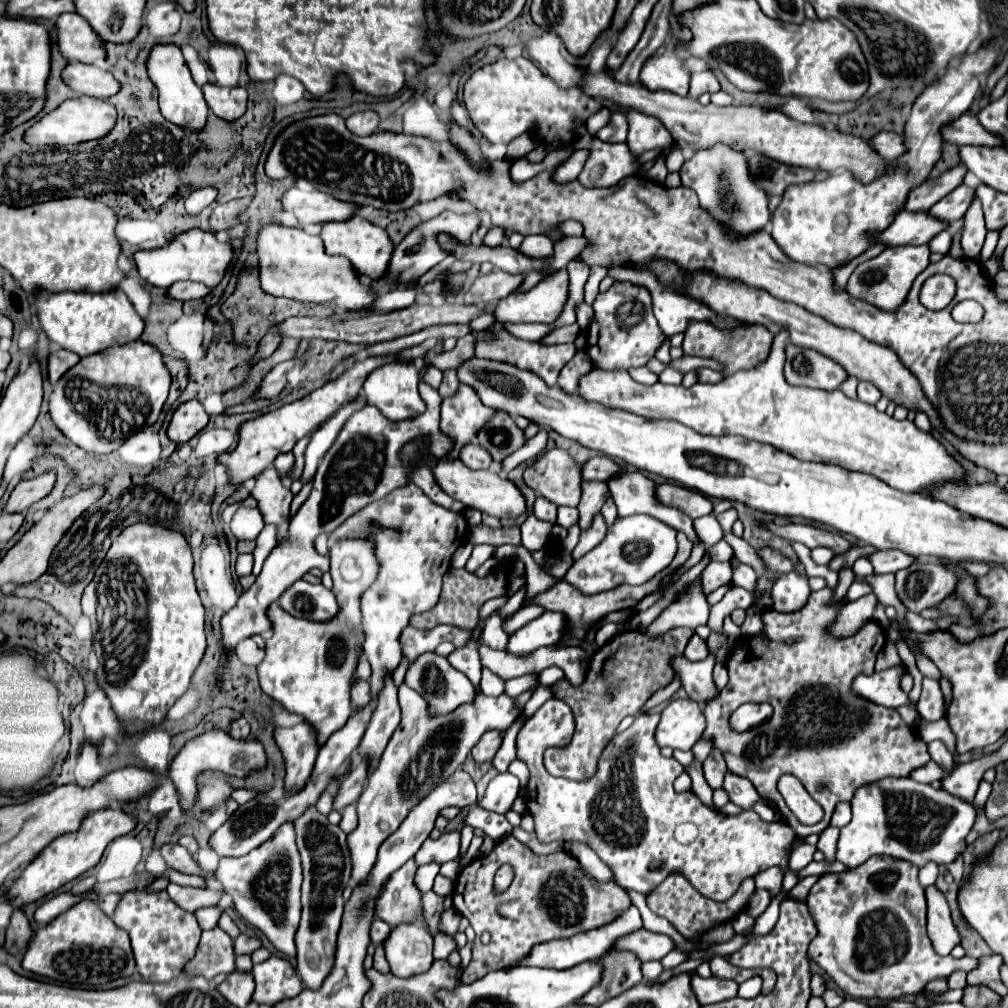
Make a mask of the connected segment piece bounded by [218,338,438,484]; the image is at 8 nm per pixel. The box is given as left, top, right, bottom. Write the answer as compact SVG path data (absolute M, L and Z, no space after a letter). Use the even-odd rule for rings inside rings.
M428 338L428 340L424 340L424 342L418 344L418 346L412 346L412 348L402 350L400 354L392 354L392 356L384 356L384 358L380 358L380 356L368 356L368 358L364 358L364 360L358 360L358 362L354 362L350 368L346 368L338 378L326 382L324 386L320 386L320 388L314 390L312 394L304 396L302 400L296 400L296 402L286 404L286 406L282 406L282 408L274 410L274 412L268 412L268 414L264 414L264 416L258 416L258 418L252 420L252 422L242 424L242 426L240 426L240 442L238 442L236 450L226 452L226 454L222 454L222 456L218 458L220 464L224 464L224 466L228 468L228 472L230 472L230 482L232 482L232 484L242 484L242 482L246 482L248 478L256 478L262 470L266 470L266 468L270 468L270 466L274 464L274 460L276 460L278 454L292 452L294 444L296 444L300 438L312 434L312 432L314 432L316 428L320 428L328 418L332 418L344 404L352 402L352 400L360 394L362 384L364 384L364 380L368 378L370 372L374 372L376 368L380 368L380 366L392 362L394 358L396 358L396 360L400 358L400 360L404 360L404 362L416 362L416 360L422 362L424 356L426 356L426 352L428 352L428 350L434 350L436 344L438 344L436 338Z

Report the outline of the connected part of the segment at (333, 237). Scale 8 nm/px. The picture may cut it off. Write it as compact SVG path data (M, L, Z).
M356 216L356 218L352 218L352 222L326 222L326 224L322 224L320 236L324 240L328 254L346 256L366 280L382 280L388 276L388 264L390 264L390 258L394 252L394 244L384 228L374 226L368 220Z

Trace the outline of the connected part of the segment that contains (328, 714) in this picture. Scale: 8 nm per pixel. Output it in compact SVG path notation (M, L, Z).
M362 538L336 542L330 548L330 574L334 580L334 594L336 594L338 604L340 604L340 618L338 620L318 624L318 622L312 622L306 618L292 618L278 604L272 604L268 608L268 618L272 620L272 638L266 640L266 658L258 666L260 686L262 686L264 694L278 700L288 712L304 718L304 722L314 730L318 746L324 746L324 742L330 738L330 734L340 730L352 714L350 676L354 674L354 668L358 664L360 644L362 644L360 596L374 582L376 570L378 570L378 566L376 566L376 556L372 554L372 542L362 540Z

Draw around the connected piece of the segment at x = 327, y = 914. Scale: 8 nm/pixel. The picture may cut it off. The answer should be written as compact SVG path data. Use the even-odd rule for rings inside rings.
M314 806L306 808L296 820L296 846L302 856L304 882L302 882L302 920L296 932L296 948L298 948L298 974L310 989L322 986L328 970L332 970L334 952L336 952L336 936L340 930L340 920L344 912L342 890L350 882L350 862L348 862L348 846L346 834L328 822L324 814L320 814Z

